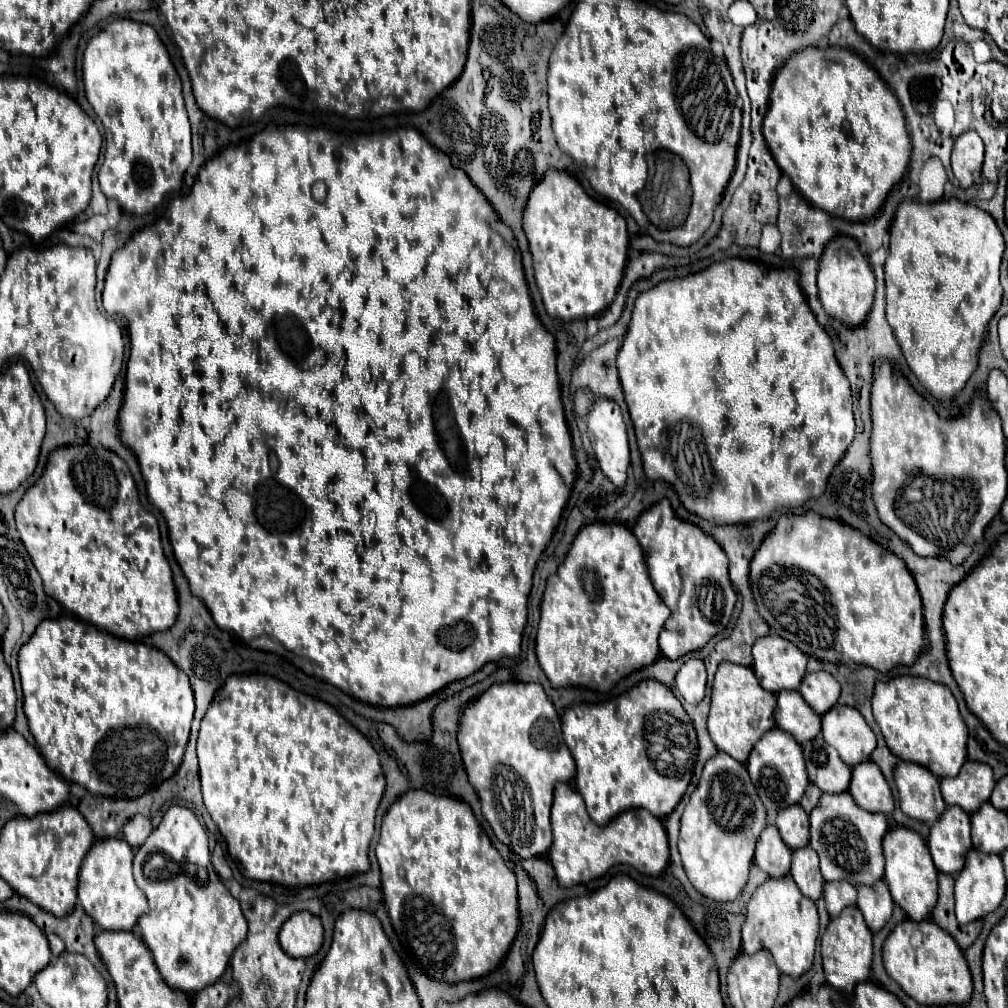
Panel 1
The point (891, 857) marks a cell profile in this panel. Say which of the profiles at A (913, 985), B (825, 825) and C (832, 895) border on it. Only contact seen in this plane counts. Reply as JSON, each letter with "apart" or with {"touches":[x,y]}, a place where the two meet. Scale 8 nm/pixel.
{"A":{"touches":[916,921]},"B":{"touches":[883,851]},"C":"apart"}

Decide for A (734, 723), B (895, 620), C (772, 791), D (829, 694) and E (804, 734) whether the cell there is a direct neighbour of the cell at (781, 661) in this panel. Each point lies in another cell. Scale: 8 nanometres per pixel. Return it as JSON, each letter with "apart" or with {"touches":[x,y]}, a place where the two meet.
{"A":{"touches":[760,682]},"B":{"touches":[793,644]},"C":"apart","D":{"touches":[802,680]},"E":{"touches":[787,689]}}

